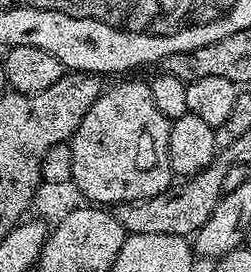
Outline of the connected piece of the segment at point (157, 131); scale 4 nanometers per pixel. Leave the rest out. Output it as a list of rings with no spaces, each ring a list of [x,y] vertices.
[[[118,80],[115,86],[107,85],[102,93],[98,95],[98,99],[92,104],[92,108],[88,108],[88,112],[84,116],[84,120],[80,120],[80,124],[76,128],[74,137],[70,139],[70,147],[72,148],[72,182],[78,185],[78,190],[87,198],[87,203],[101,204],[106,208],[113,208],[119,202],[139,202],[145,198],[156,196],[160,192],[170,189],[172,185],[172,175],[170,172],[170,157],[168,156],[168,136],[170,135],[171,119],[164,116],[164,112],[160,112],[160,108],[156,108],[156,100],[152,100],[152,92],[150,91],[149,81],[143,82],[122,82],[126,80]]]

